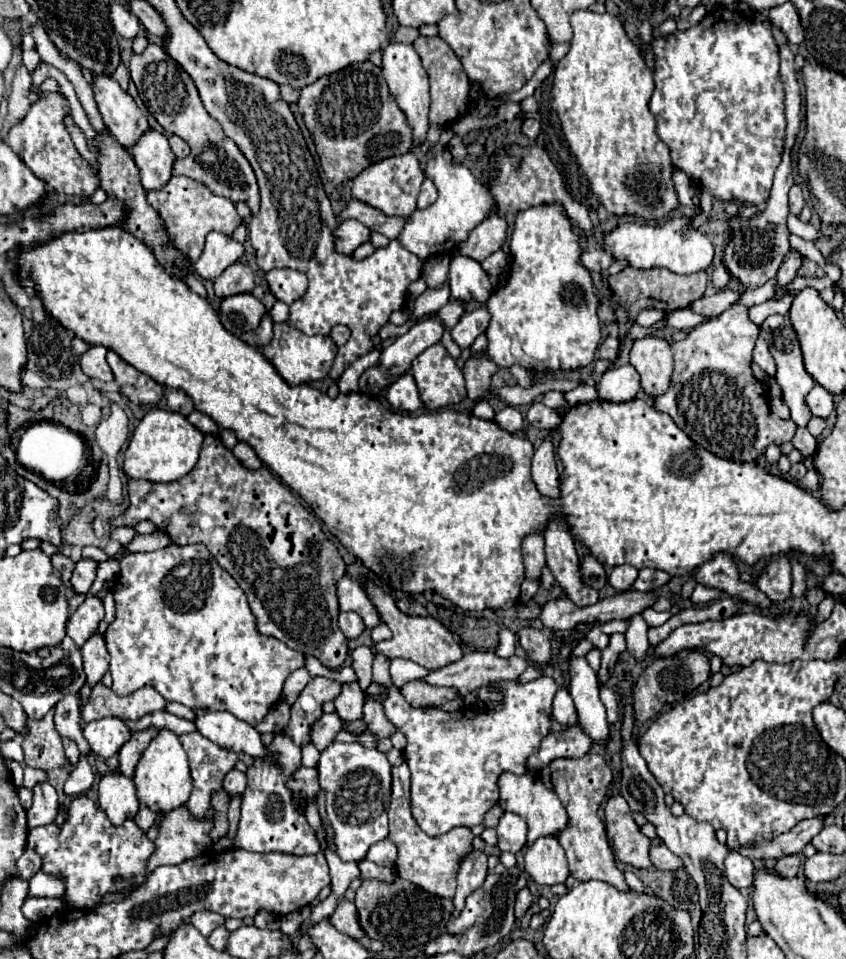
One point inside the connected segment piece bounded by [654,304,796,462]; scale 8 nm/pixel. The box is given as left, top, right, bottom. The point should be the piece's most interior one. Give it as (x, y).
(714, 398)

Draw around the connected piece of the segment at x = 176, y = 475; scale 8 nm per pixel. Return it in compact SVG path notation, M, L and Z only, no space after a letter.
M152 408L136 426L132 440L124 452L124 474L132 480L148 480L148 482L174 482L184 478L198 462L202 432L196 430L182 414Z

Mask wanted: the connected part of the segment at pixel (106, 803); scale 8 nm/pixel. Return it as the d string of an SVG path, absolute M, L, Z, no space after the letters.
M108 772L100 778L98 804L112 824L124 824L128 816L134 818L140 810L134 782L118 772Z

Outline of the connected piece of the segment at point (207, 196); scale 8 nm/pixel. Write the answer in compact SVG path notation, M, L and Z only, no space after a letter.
M174 176L162 190L148 192L148 202L152 208L156 208L156 212L160 212L160 220L164 220L170 244L176 246L192 264L200 258L208 232L218 230L230 236L236 226L242 224L242 218L230 200L214 196L206 186L186 176Z

